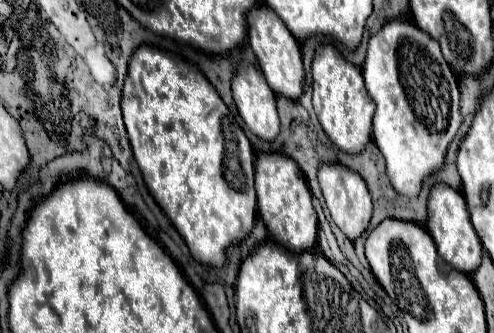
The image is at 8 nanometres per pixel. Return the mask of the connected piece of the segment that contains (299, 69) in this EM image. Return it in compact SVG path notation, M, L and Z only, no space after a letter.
M259 5L251 9L247 15L247 23L249 23L251 49L257 57L259 69L265 75L269 87L275 91L275 95L283 95L291 101L297 101L303 95L303 79L305 79L299 41L287 31L285 23L267 5Z

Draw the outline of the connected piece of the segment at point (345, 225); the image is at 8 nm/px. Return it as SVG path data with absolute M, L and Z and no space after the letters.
M323 163L319 167L319 183L323 189L323 197L331 213L331 219L351 241L355 241L367 229L367 223L371 221L371 195L363 177L341 163L331 163L331 165Z

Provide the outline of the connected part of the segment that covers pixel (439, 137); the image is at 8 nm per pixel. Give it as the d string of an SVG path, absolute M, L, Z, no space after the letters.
M389 21L369 39L367 59L363 63L363 79L371 99L377 105L373 115L373 141L385 157L387 177L395 191L415 197L419 195L423 181L443 167L447 147L463 121L459 111L457 79L441 55L439 43L409 21Z

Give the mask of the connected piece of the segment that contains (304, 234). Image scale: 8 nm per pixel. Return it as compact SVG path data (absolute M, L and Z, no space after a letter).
M263 153L255 161L255 189L257 189L257 207L259 215L273 235L273 239L287 247L287 251L303 253L315 247L317 241L317 215L311 203L311 191L307 187L305 175L299 171L299 165L281 153Z

